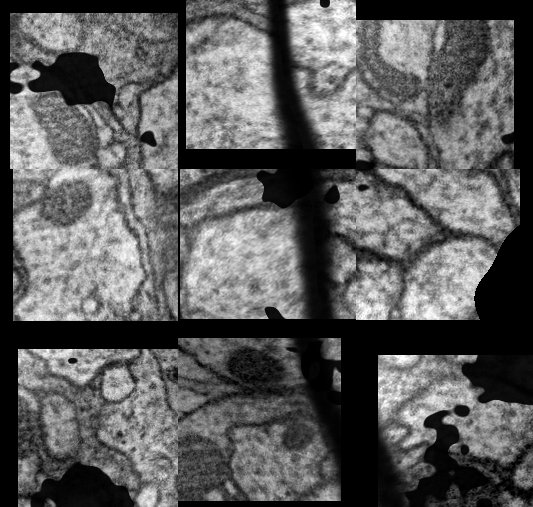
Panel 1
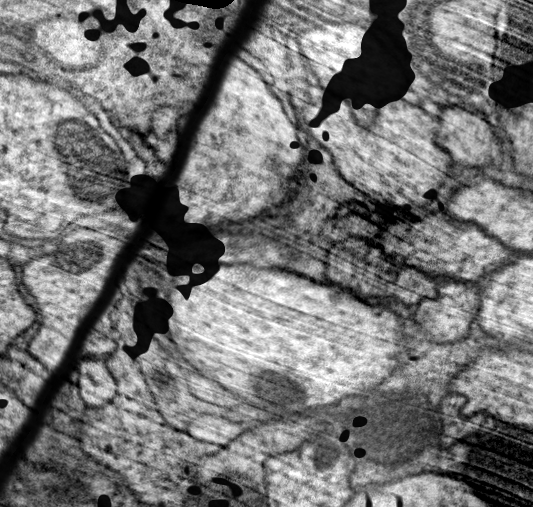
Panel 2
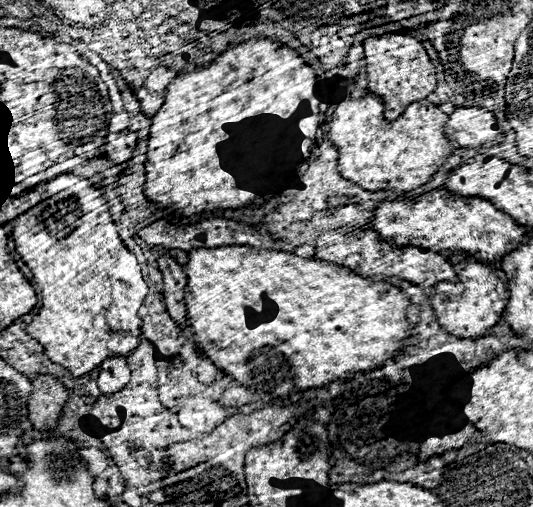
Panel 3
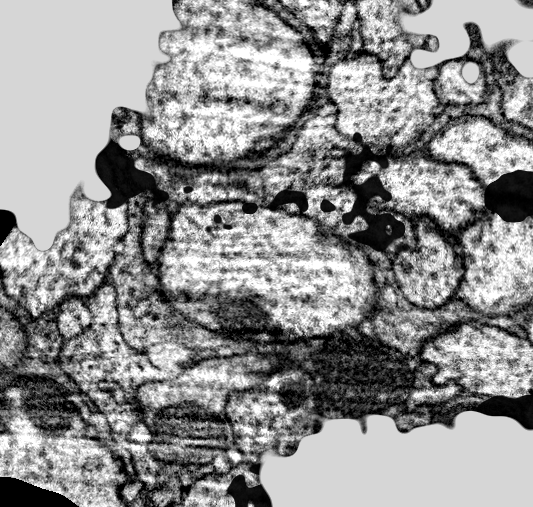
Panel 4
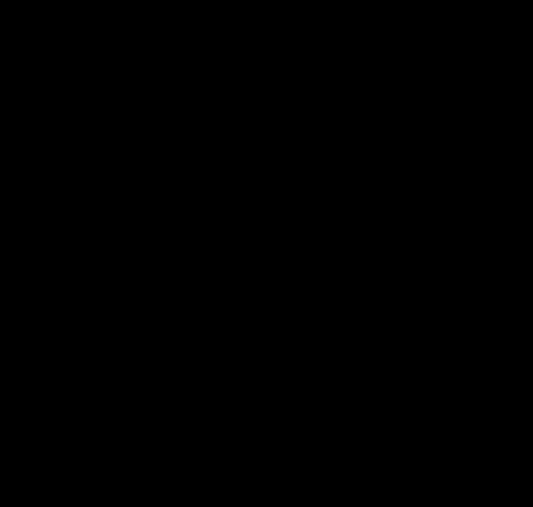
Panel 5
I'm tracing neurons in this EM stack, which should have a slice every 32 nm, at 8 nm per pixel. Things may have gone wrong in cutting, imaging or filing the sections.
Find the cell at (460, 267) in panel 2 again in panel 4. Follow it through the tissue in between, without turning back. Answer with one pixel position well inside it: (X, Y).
(412, 183)

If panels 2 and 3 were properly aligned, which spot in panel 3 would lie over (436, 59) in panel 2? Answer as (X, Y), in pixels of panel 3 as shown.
(461, 74)

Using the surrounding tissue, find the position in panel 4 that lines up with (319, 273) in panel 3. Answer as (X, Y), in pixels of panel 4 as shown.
(302, 231)

